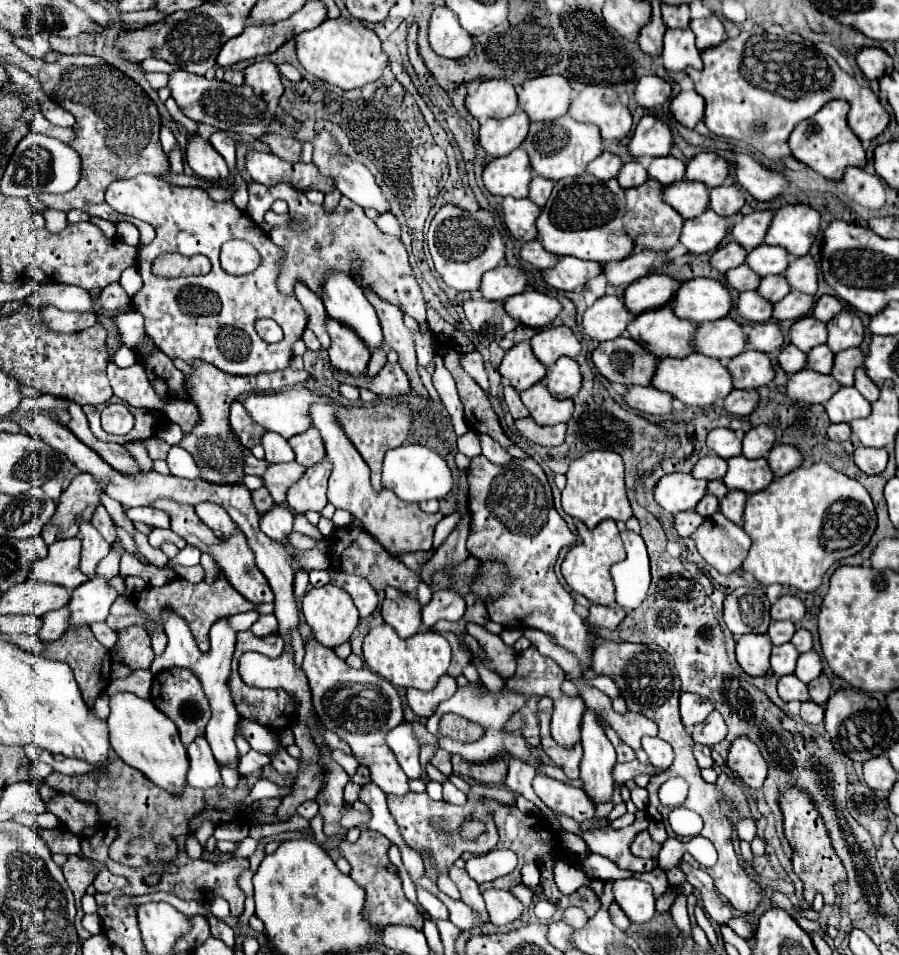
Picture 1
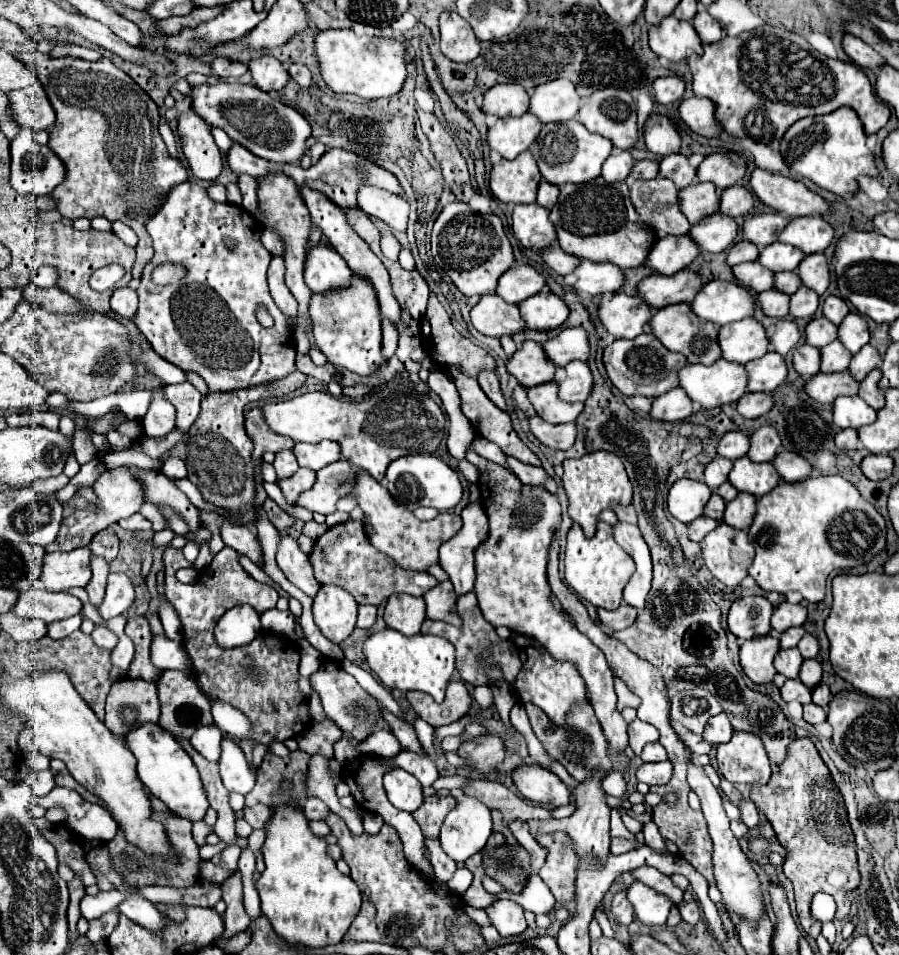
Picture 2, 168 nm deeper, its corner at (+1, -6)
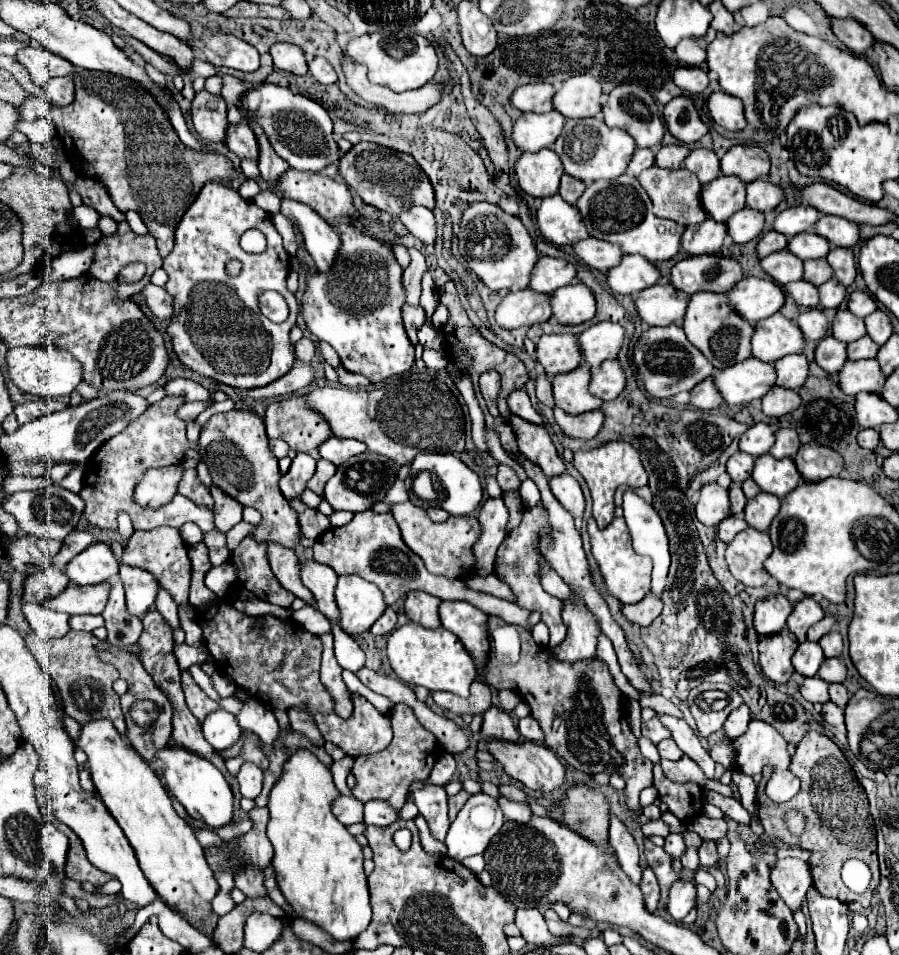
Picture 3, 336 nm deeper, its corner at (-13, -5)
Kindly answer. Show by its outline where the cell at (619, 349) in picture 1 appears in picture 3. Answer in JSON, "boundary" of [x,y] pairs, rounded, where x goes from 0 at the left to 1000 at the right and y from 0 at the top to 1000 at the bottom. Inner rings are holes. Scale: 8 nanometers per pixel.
{"boundary":[[[739,341],[739,343],[723,343],[714,348],[710,358],[705,360],[703,377],[710,385],[710,396],[716,404],[716,408],[725,417],[745,417],[754,410],[770,408],[774,402],[779,402],[783,396],[794,392],[794,383],[783,375],[781,369],[776,369],[763,354],[761,346],[756,341]]]}

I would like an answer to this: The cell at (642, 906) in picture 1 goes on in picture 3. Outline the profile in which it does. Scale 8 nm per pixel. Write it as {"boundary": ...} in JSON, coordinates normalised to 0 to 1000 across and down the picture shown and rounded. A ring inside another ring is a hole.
{"boundary":[[[752,921],[743,932],[743,947],[741,955],[756,965],[770,951],[774,949],[774,928],[770,924]]]}

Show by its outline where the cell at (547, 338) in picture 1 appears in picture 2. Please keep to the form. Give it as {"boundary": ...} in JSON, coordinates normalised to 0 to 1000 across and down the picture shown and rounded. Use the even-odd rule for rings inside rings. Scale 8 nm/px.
{"boundary":[[[634,342],[627,345],[623,351],[605,359],[605,368],[612,378],[616,378],[621,384],[632,382],[638,376],[654,378],[656,374],[656,359],[654,349],[650,342]]]}

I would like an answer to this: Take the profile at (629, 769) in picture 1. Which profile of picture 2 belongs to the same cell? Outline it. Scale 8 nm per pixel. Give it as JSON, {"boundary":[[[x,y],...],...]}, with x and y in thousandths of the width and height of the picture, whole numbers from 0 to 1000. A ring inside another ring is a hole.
{"boundary":[[[743,795],[736,799],[714,799],[707,814],[719,822],[741,822],[747,814],[747,799]]]}

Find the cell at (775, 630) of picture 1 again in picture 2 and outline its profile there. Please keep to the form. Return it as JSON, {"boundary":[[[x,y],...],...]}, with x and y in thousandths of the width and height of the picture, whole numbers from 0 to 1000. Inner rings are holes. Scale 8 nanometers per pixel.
{"boundary":[[[881,657],[879,661],[874,661],[874,663],[870,663],[870,665],[868,665],[868,677],[870,677],[870,680],[885,677],[885,675],[888,675],[888,671],[894,667],[894,663],[897,663],[897,659],[894,659],[894,657]]]}

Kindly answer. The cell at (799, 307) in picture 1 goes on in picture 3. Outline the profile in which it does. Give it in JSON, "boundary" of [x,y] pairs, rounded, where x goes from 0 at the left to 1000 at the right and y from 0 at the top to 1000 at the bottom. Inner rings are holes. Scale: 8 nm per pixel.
{"boundary":[[[928,291],[921,293],[919,297],[910,299],[910,306],[912,306],[912,323],[917,323],[917,325],[932,323],[941,312],[941,302],[934,295],[930,295]]]}

